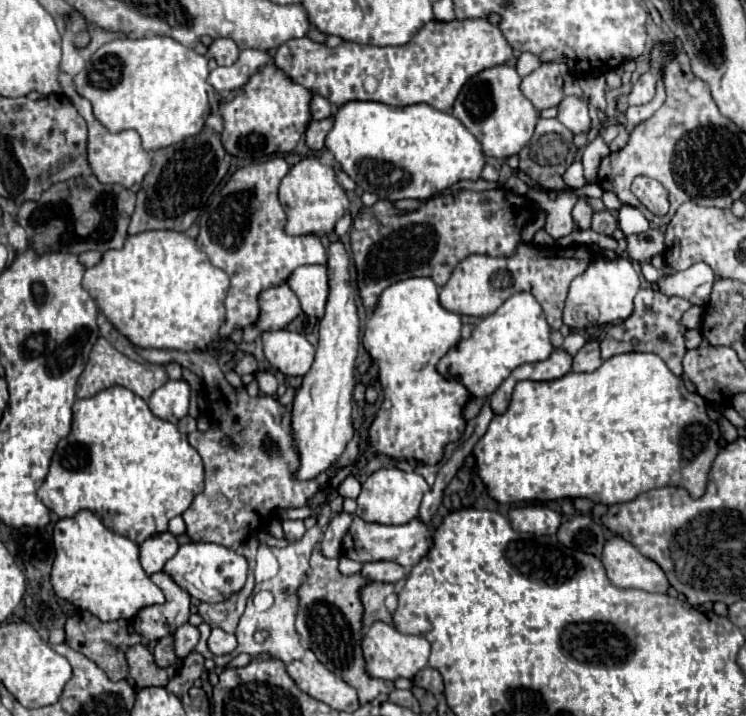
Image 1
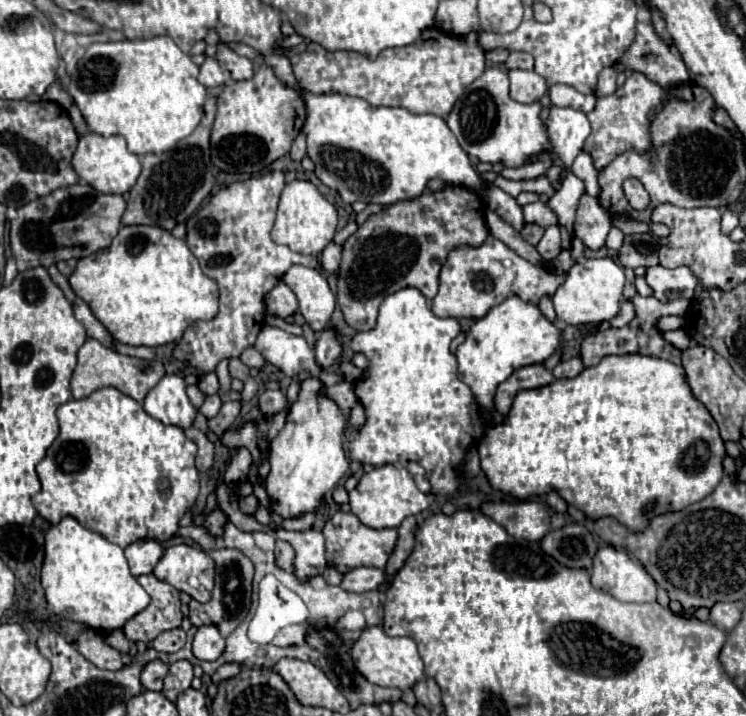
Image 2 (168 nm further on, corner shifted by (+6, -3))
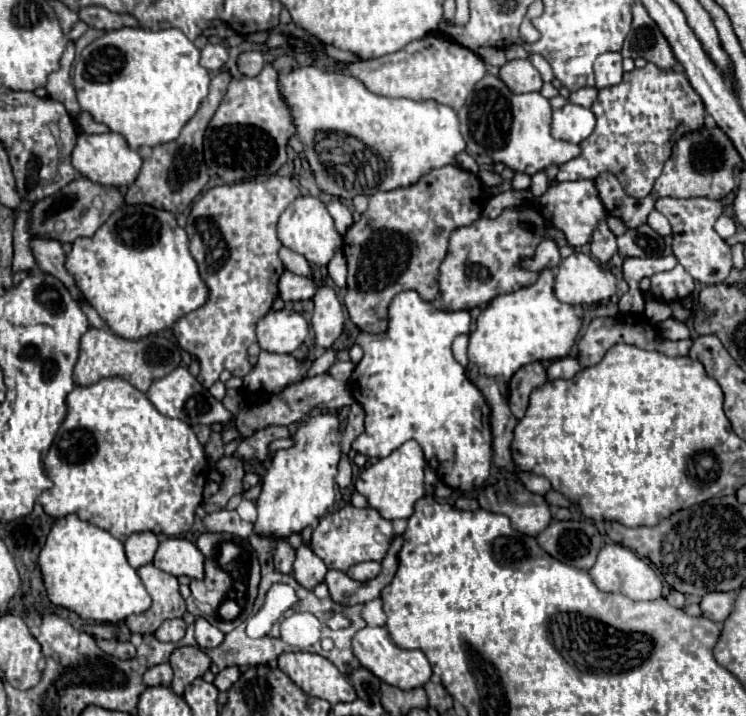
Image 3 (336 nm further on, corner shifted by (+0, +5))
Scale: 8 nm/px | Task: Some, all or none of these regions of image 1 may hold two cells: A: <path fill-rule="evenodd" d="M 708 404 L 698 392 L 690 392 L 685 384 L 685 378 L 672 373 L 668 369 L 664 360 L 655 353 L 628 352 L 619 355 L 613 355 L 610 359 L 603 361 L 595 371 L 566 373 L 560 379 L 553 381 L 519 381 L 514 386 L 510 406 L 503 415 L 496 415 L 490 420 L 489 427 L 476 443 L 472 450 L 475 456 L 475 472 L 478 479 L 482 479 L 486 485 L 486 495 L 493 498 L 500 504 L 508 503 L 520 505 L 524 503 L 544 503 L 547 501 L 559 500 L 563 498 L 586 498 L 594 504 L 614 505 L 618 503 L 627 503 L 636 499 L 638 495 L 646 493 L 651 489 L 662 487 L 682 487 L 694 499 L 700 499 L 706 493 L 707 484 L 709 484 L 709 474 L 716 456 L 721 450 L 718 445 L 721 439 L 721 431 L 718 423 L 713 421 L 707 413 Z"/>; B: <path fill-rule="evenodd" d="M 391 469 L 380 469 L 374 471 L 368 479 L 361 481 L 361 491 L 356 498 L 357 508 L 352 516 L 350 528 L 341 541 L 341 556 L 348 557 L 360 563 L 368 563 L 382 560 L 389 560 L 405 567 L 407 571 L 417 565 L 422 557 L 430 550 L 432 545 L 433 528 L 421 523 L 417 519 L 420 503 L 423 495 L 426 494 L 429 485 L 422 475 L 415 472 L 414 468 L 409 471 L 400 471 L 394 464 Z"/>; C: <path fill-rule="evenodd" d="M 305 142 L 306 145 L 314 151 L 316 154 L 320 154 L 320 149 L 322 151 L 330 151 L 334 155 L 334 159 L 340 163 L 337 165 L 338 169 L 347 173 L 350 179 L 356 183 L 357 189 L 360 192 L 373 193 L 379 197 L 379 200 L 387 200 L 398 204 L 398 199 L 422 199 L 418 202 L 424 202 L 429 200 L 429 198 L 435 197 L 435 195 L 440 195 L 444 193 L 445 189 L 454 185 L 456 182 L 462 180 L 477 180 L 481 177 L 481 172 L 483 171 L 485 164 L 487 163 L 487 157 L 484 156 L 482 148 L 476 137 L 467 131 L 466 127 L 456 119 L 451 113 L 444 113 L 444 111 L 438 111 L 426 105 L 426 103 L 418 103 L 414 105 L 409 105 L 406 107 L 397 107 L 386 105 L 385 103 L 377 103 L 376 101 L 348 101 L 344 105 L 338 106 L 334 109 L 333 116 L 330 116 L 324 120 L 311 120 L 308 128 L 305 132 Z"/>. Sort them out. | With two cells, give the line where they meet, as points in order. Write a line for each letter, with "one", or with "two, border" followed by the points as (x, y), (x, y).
A: one
B: two, border (354, 514), (366, 521), (382, 524), (403, 524), (416, 518)
C: two, border (333, 116), (332, 125), (325, 135), (322, 144), (324, 150)

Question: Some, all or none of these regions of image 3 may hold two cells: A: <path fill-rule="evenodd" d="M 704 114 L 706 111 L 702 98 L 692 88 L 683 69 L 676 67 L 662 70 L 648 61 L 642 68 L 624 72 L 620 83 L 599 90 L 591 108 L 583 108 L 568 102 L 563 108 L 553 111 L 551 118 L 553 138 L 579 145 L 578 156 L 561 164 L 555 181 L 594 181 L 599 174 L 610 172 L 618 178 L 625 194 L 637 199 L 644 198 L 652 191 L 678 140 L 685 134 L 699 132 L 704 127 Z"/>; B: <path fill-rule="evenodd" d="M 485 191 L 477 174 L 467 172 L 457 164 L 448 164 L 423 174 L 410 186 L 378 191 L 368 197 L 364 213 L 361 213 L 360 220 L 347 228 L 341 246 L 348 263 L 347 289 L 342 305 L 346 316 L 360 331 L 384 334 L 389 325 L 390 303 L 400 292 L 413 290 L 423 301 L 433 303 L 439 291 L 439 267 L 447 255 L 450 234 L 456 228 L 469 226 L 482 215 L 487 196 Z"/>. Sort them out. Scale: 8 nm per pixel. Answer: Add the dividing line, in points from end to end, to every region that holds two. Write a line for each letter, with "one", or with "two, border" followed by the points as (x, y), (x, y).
A: two, border (591, 108), (595, 118), (595, 126), (579, 145)
B: one

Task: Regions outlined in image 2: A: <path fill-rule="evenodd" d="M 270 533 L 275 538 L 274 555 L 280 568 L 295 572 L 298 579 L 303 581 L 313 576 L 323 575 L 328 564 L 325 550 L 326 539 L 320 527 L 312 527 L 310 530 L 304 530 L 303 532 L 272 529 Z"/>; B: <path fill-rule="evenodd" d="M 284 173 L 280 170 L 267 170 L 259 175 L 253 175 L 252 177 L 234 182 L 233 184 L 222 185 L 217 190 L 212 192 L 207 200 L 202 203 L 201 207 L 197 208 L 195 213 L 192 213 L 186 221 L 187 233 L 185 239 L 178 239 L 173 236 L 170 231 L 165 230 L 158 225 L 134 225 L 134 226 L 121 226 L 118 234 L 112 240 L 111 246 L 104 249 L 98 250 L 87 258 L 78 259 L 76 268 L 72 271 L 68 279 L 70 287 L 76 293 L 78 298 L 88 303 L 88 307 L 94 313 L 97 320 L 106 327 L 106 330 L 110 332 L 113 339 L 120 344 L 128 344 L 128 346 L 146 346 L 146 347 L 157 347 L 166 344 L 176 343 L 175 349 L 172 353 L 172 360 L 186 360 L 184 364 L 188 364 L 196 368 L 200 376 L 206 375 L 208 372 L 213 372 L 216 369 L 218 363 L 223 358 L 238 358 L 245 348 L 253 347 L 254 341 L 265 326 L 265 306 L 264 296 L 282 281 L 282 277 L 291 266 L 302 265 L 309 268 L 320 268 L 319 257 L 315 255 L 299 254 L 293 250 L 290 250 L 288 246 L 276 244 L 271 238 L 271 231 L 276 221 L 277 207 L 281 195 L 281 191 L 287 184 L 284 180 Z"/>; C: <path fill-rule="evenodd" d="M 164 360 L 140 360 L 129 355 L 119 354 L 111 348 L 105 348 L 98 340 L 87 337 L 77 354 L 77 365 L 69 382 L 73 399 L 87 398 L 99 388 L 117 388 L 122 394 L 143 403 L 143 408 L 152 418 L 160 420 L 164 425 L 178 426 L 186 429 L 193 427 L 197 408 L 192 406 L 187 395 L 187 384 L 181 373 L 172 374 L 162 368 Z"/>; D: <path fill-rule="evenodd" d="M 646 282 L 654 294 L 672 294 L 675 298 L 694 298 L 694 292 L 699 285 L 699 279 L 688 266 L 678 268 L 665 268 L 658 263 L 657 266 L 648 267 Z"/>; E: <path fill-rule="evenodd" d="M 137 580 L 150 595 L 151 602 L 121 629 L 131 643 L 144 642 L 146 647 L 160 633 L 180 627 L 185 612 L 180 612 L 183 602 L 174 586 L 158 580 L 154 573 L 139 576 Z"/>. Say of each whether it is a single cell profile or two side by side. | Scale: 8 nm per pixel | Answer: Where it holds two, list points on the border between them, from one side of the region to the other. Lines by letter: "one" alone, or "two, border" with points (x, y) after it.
A: two, border (275, 539), (284, 539), (294, 551), (293, 570)
B: two, border (185, 239), (199, 267), (217, 283), (218, 310), (210, 319), (194, 321), (176, 344)
C: two, border (168, 373), (147, 392), (143, 403)
D: one
E: one

